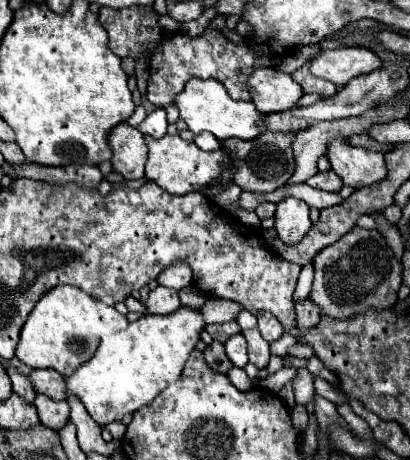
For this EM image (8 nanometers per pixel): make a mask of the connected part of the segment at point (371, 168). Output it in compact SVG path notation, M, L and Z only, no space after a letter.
M336 136L328 142L326 158L330 160L332 170L344 180L344 184L362 188L386 178L384 154L356 148L344 136Z

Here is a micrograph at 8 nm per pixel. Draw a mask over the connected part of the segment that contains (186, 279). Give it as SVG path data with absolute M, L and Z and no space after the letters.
M184 262L182 264L174 264L174 266L168 266L166 270L162 270L156 280L158 280L160 286L182 290L182 288L192 284L192 270Z

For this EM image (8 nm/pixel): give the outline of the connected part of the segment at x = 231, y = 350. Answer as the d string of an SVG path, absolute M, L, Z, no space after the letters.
M236 334L236 336L232 336L226 344L226 354L228 354L228 358L232 360L232 364L234 366L238 366L238 368L244 368L246 364L248 364L248 352L246 352L246 340L244 340L244 336L242 334Z

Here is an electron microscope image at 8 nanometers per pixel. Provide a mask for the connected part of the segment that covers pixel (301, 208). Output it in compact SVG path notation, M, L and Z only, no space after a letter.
M286 198L278 204L274 214L274 228L284 244L300 242L312 222L310 222L310 206L298 198Z

